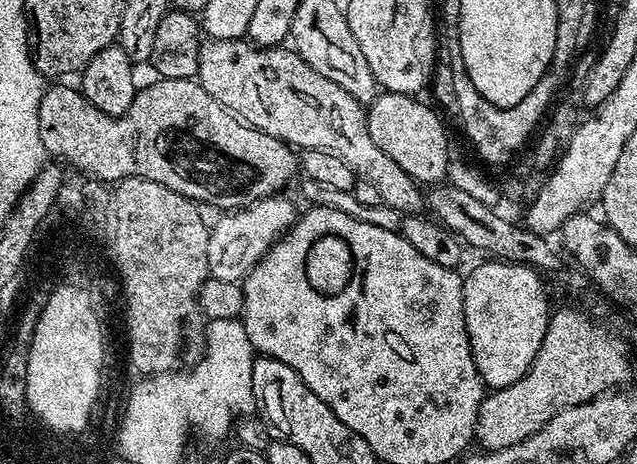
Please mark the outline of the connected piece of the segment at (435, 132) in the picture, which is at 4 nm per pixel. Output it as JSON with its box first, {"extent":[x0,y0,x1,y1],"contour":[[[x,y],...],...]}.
{"extent":[366,92,452,187],"contour":[[[379,92],[368,106],[366,122],[376,143],[408,175],[426,187],[433,187],[447,180],[452,169],[450,157],[450,137],[446,134],[446,125],[438,118],[437,108],[429,109],[417,96],[409,93]]]}

